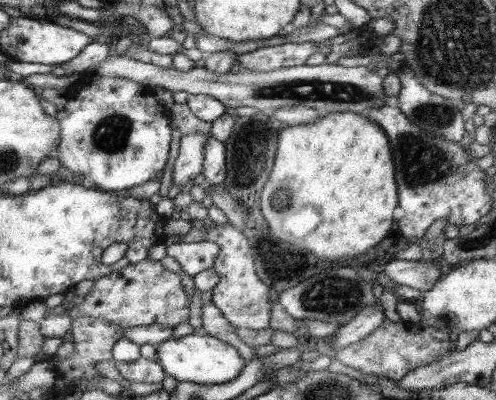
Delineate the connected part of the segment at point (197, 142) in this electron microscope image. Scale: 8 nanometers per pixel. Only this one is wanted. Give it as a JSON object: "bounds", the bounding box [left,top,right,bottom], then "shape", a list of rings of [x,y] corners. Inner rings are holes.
{"bounds":[172,134,208,185],"shape":[[[190,134],[180,137],[179,155],[175,157],[172,167],[173,185],[186,185],[196,179],[203,168],[204,144],[208,141],[208,134]]]}

